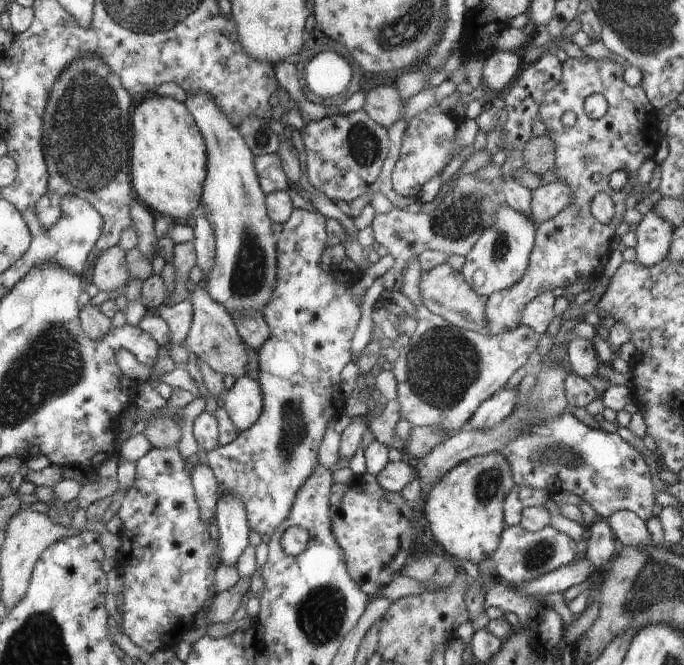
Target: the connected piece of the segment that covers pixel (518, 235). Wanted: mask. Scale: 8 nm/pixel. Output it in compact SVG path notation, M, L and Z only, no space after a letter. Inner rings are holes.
M500 205L493 214L494 224L486 228L478 237L476 244L470 249L465 256L466 262L462 268L462 276L468 283L468 286L476 292L476 294L489 297L492 293L499 290L507 289L509 286L515 285L527 271L530 253L534 248L536 224L533 223L524 213L519 213L510 205Z

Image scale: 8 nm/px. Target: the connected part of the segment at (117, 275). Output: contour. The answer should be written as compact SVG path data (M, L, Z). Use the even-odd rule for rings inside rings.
M118 245L105 250L94 264L92 282L99 290L118 290L125 285L128 277L130 276L125 252Z

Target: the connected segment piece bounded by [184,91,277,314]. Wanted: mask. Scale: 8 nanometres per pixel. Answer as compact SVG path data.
M187 93L184 104L196 121L206 149L206 178L197 213L211 220L216 247L215 265L207 278L206 292L230 314L261 314L275 285L277 241L255 171L255 156L208 93Z

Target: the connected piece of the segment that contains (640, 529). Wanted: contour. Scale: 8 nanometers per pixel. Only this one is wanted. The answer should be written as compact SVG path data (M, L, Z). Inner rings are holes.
M618 511L606 519L619 546L645 547L652 545L650 532L644 522L632 511Z

